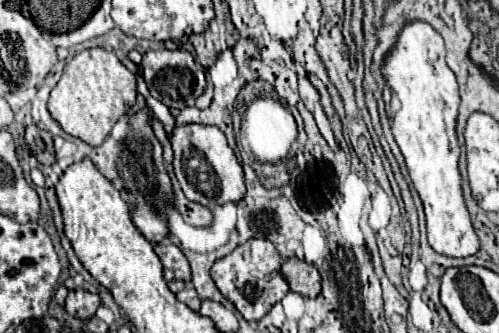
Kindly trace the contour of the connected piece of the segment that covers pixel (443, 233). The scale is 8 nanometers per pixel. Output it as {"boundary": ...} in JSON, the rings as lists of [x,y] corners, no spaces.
{"boundary":[[[410,21],[384,61],[384,101],[394,139],[406,159],[410,179],[426,211],[430,247],[440,255],[464,259],[478,253],[480,239],[462,197],[462,179],[458,171],[460,147],[456,137],[460,93],[456,75],[446,65],[444,57],[446,49],[442,37],[428,23]]]}

